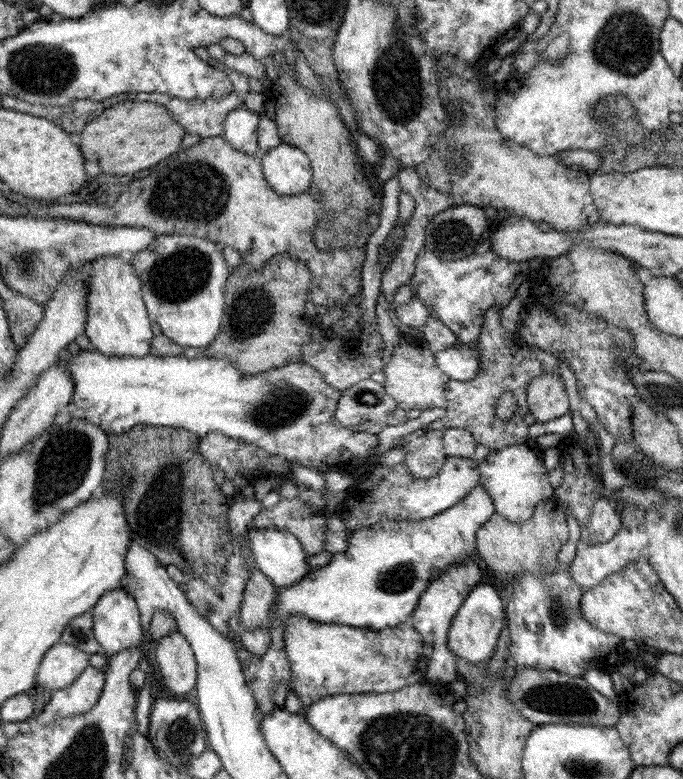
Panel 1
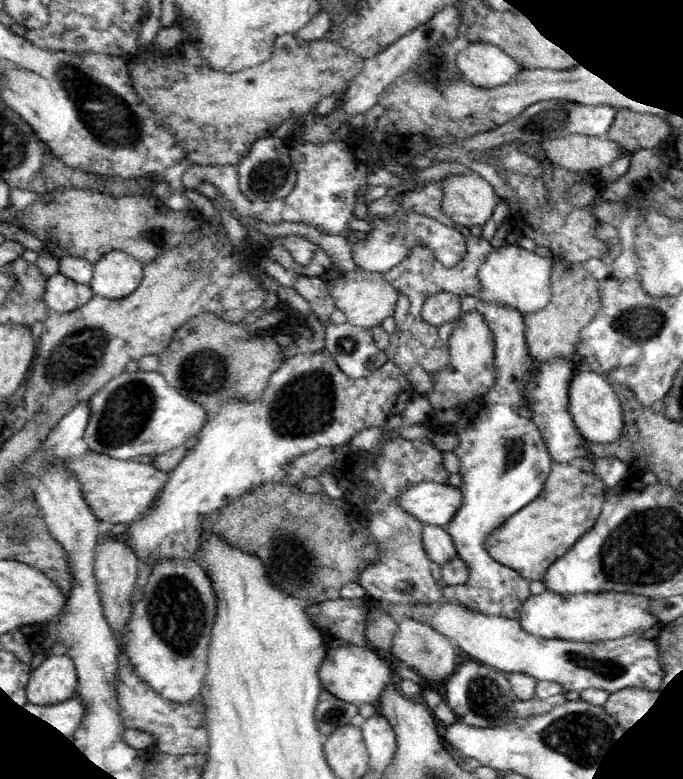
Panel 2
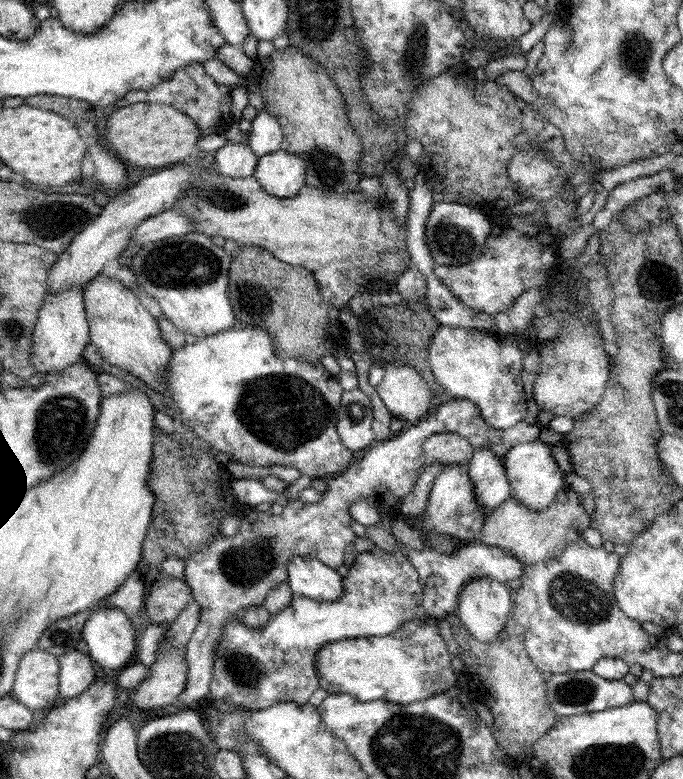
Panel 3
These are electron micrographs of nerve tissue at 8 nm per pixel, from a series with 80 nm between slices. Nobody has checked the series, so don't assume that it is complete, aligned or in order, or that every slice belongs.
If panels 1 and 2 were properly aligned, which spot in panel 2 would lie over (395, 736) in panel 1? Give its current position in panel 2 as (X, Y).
(627, 550)

